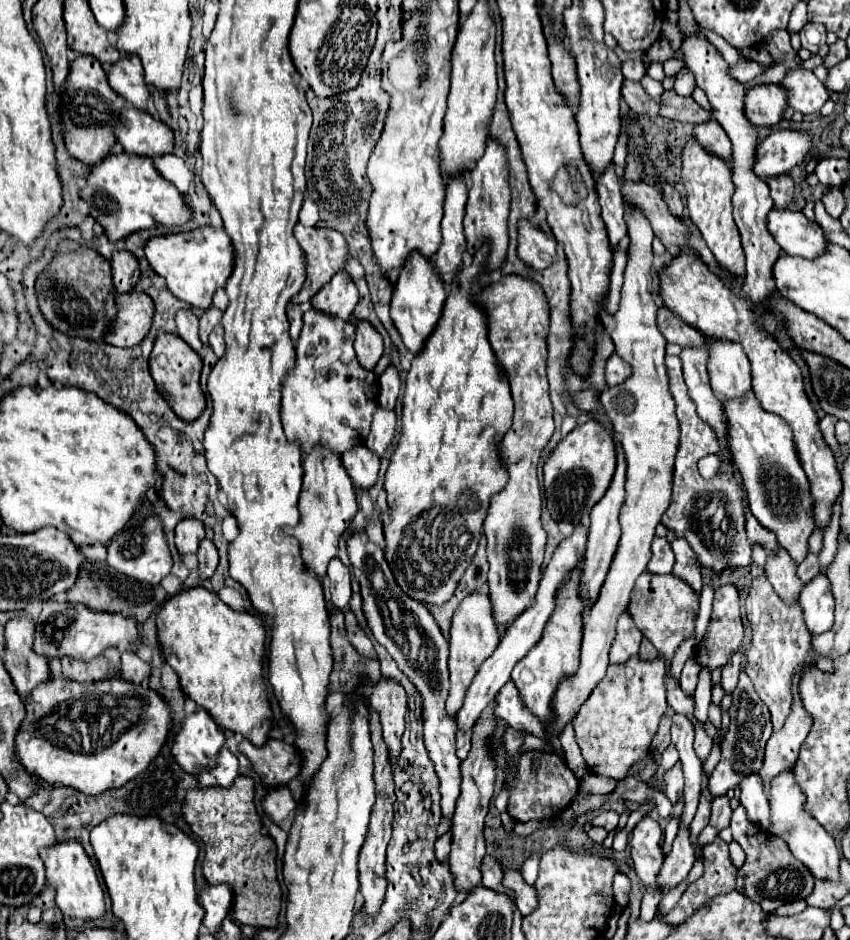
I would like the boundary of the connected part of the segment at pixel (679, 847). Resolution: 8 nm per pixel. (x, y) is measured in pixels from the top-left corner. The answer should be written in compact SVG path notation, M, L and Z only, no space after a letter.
M679 823L679 833L673 841L673 849L665 857L665 863L657 877L657 887L661 887L663 891L685 881L687 873L691 871L691 867L695 863L695 849L693 849L689 837L691 837L691 829L683 823Z

